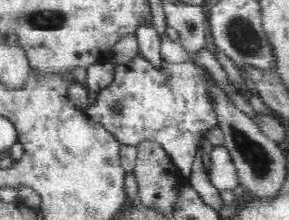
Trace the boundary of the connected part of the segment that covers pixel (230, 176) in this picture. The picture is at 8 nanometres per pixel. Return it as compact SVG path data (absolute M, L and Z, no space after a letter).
M224 144L213 146L210 156L209 179L212 184L220 190L222 188L235 189L239 178L230 151Z

